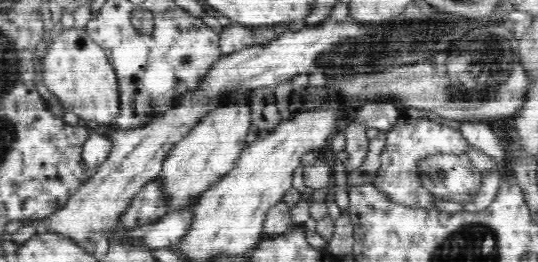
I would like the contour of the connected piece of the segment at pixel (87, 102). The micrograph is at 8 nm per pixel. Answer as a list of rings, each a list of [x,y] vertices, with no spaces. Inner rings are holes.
[[[64,28],[47,48],[43,62],[43,83],[55,94],[65,112],[76,113],[82,121],[115,122],[122,107],[119,79],[107,52],[86,31]]]

